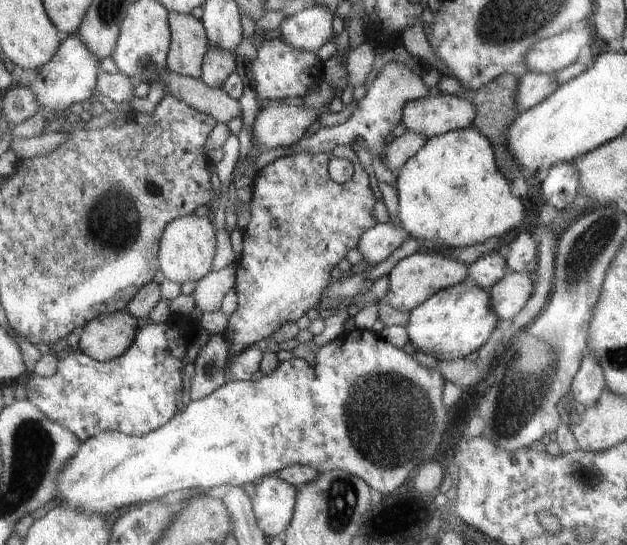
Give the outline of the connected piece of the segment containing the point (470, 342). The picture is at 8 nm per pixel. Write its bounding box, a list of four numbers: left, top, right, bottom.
[406,251,507,361]

